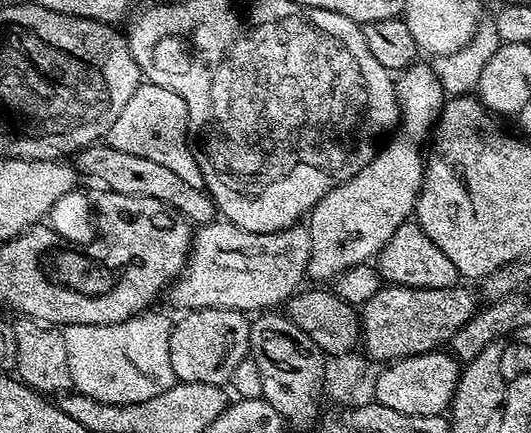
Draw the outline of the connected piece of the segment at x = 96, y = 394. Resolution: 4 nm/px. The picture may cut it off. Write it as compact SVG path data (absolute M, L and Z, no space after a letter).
M161 314L139 323L112 328L74 326L63 329L66 354L70 358L70 370L74 370L77 393L86 396L94 405L112 408L111 410L123 410L166 394L166 390L178 383L174 362L170 362L170 342L174 338L177 321L170 317L171 315Z

